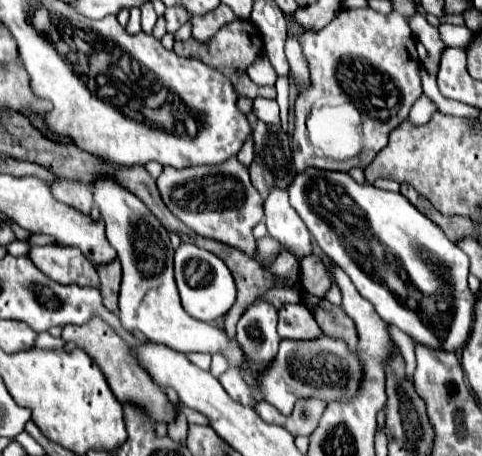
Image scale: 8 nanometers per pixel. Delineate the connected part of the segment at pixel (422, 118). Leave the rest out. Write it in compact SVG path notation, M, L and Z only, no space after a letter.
M422 95L410 109L410 115L408 115L408 121L414 123L414 125L424 125L428 123L428 119L432 117L432 113L436 111L436 105L426 97Z

